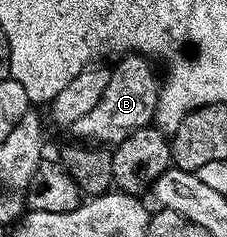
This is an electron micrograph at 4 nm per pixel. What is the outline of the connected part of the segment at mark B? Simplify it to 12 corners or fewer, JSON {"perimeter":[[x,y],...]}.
{"perimeter":[[151,59],[113,63],[104,96],[68,128],[113,148],[151,125],[160,78]]}

